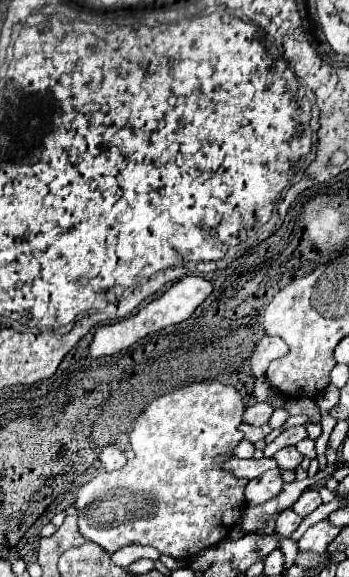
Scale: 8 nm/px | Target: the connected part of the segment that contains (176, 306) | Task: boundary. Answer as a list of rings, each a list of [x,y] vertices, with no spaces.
[[[185,276],[183,280],[175,282],[165,294],[161,294],[157,300],[149,302],[145,308],[141,308],[135,316],[127,318],[127,320],[121,320],[121,322],[115,322],[115,324],[107,324],[107,326],[101,326],[91,342],[91,348],[89,348],[89,356],[93,358],[99,358],[99,356],[111,356],[115,352],[121,352],[129,346],[133,346],[137,340],[157,332],[157,330],[163,330],[165,326],[171,326],[171,324],[179,324],[183,320],[187,320],[195,308],[213,292],[213,284],[209,280],[203,280],[201,276]]]

